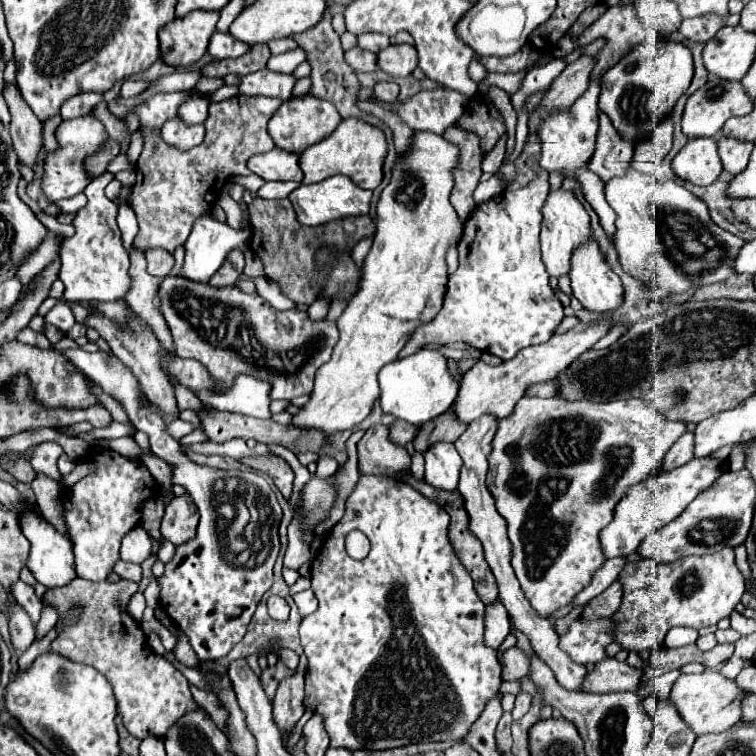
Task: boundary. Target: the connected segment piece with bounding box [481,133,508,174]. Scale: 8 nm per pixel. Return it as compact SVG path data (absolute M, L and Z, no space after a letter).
M505 133L503 137L496 143L495 147L482 160L481 168L483 172L494 174L501 165L506 152L506 142L508 134Z

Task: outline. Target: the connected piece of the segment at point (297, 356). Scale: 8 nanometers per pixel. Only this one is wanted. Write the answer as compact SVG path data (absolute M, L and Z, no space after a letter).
M179 275L161 279L159 285L159 309L173 333L177 355L185 359L195 359L203 367L207 367L213 381L221 385L223 391L233 387L233 381L241 373L249 373L253 377L261 377L261 381L271 383L271 401L309 395L313 389L313 379L317 369L331 359L333 347L339 341L337 323L329 319L313 321L305 311L289 309L277 311L257 293L243 293L237 287L211 287L205 283L193 283Z

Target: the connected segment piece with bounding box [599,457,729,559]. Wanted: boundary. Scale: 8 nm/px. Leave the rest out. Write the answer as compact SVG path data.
M705 457L705 459L693 459L669 473L661 473L659 477L649 477L649 481L643 481L641 485L633 485L629 493L617 503L613 521L601 531L601 553L605 553L605 559L613 557L627 557L637 551L641 539L669 521L673 517L679 517L683 509L699 495L703 493L721 473L727 473L727 459L715 459L715 457Z

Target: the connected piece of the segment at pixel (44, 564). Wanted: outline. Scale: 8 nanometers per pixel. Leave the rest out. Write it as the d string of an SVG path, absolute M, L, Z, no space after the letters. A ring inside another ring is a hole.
M21 497L21 511L17 515L17 523L21 525L21 533L27 537L27 541L31 543L31 551L29 551L29 559L27 559L27 567L31 569L31 573L35 575L35 579L45 585L47 589L55 589L55 587L63 587L69 581L77 579L75 573L75 555L73 555L73 545L71 541L59 533L47 519L43 519L39 513L33 511L31 503Z

